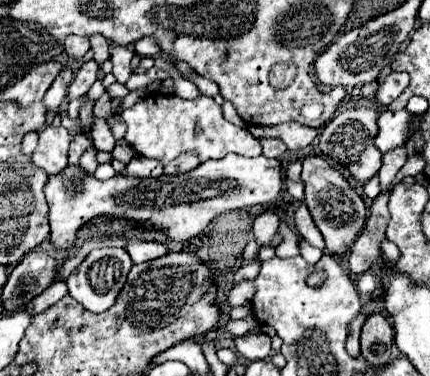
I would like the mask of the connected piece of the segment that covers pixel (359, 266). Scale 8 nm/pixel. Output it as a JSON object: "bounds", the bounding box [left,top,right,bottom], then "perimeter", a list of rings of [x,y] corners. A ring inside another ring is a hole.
{"bounds":[349,191,389,273],"perimeter":[[[389,191],[379,195],[373,201],[367,225],[365,225],[365,229],[361,231],[361,235],[357,237],[357,241],[351,247],[349,269],[353,273],[363,273],[371,265],[375,265],[383,259],[381,241],[385,239],[385,229],[387,229],[387,223],[389,223],[389,211],[387,211],[387,199],[389,197],[387,195],[389,195]]]}

